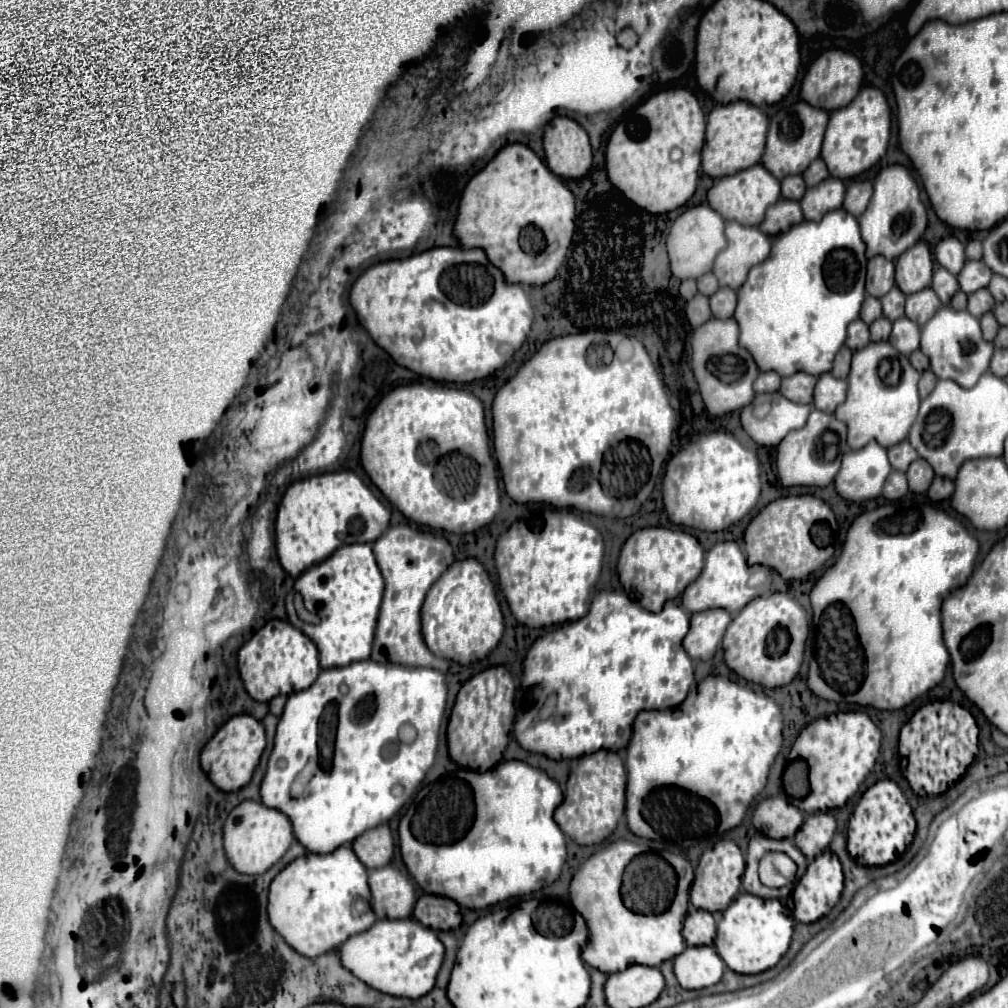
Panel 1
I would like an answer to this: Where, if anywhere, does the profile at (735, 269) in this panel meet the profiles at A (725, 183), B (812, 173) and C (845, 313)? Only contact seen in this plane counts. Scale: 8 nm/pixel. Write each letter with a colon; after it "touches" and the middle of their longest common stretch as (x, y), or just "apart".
A: touches (741, 224)
B: apart
C: touches (756, 264)

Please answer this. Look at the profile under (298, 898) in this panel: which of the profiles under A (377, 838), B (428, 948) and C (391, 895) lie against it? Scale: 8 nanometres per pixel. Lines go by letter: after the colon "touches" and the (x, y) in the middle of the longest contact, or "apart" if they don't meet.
A: touches (358, 858)
B: touches (357, 934)
C: touches (370, 897)

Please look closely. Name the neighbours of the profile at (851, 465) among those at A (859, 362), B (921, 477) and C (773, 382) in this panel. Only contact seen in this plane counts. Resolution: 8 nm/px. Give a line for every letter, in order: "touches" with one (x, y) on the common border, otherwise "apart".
A: touches (866, 444)
B: apart
C: apart

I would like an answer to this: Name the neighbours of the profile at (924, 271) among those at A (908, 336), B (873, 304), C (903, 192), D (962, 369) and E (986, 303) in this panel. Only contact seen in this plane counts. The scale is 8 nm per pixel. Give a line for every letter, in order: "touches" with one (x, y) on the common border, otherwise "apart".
A: apart
B: apart
C: touches (906, 250)
D: apart
E: apart

